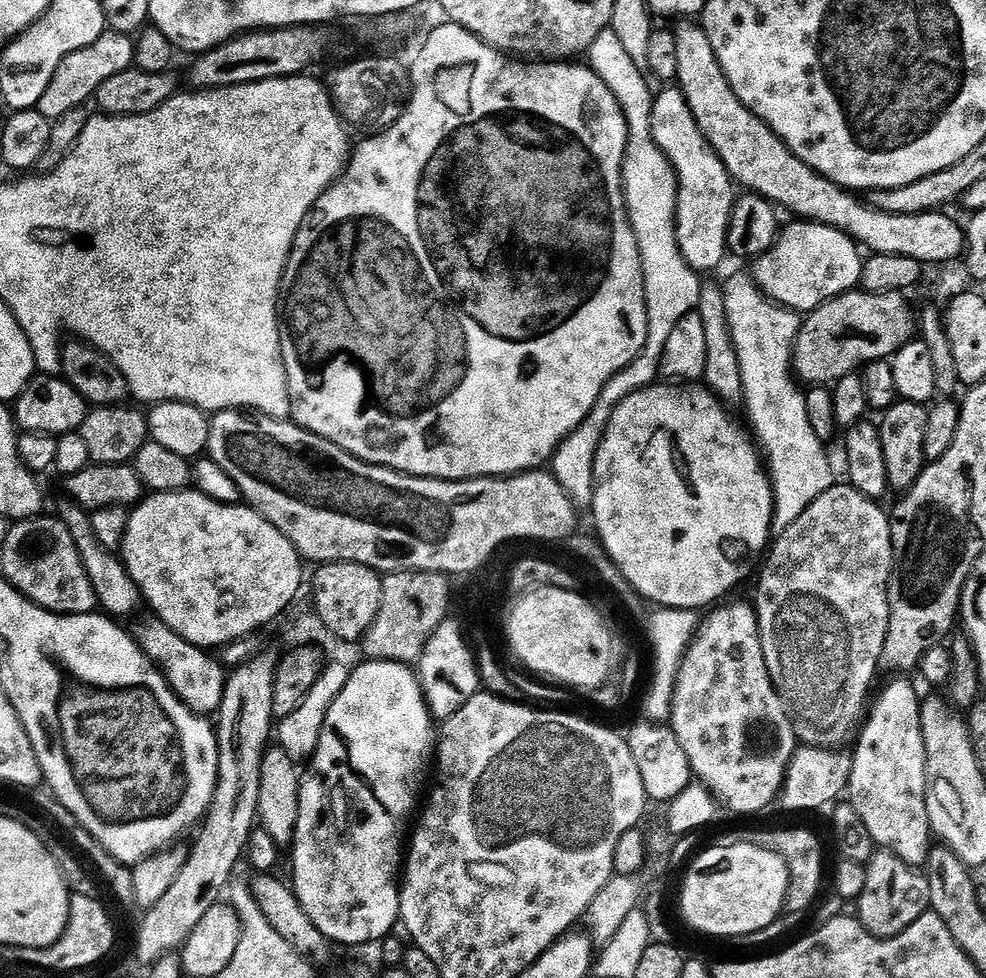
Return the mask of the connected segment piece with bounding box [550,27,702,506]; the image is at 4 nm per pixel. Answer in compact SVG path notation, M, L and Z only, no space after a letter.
M612 27L602 30L598 38L589 46L586 63L593 72L606 82L610 94L620 104L628 123L628 149L624 155L624 204L628 208L628 220L638 238L640 251L640 271L642 273L642 295L648 307L648 333L646 344L640 356L634 358L628 366L618 370L602 386L602 394L594 402L594 408L586 414L584 421L557 446L550 461L550 471L573 502L580 506L591 505L596 489L594 462L600 439L614 410L627 396L643 388L651 388L660 376L660 359L666 350L666 341L670 338L674 326L682 318L697 311L701 277L682 258L676 241L676 172L672 163L662 154L662 150L652 137L652 102L654 97L642 74L638 72L636 59L630 58Z

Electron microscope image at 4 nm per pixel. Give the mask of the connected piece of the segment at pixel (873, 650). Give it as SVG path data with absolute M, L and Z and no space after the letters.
M848 482L833 483L830 490L818 494L818 498L814 498L814 502L810 502L810 506L806 506L806 510L802 510L802 514L798 514L798 518L794 518L794 522L786 526L786 530L778 533L763 557L763 560L765 559L764 569L761 570L760 577L756 580L756 600L754 599L762 642L762 658L766 658L766 670L770 674L774 690L779 694L780 701L784 703L784 707L791 715L796 739L804 746L832 750L840 746L848 735L853 735L865 711L864 698L872 686L872 679L876 676L876 667L881 667L882 664L890 616L888 583L892 573L892 535L890 534L889 513L883 512L878 505L880 504L875 499L870 499L864 493L860 493Z

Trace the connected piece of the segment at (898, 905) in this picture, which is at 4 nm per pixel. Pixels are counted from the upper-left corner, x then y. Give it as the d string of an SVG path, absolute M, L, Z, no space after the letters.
M874 851L866 860L865 885L855 901L854 915L867 932L883 940L894 938L909 928L930 908L930 886L923 871L908 865L892 852Z

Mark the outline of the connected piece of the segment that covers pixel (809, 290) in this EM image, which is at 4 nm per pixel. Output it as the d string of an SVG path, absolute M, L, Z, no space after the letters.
M815 222L792 223L796 224L781 227L776 243L755 257L750 275L769 300L797 314L807 314L827 300L853 291L860 283L864 260L856 241L845 232Z

